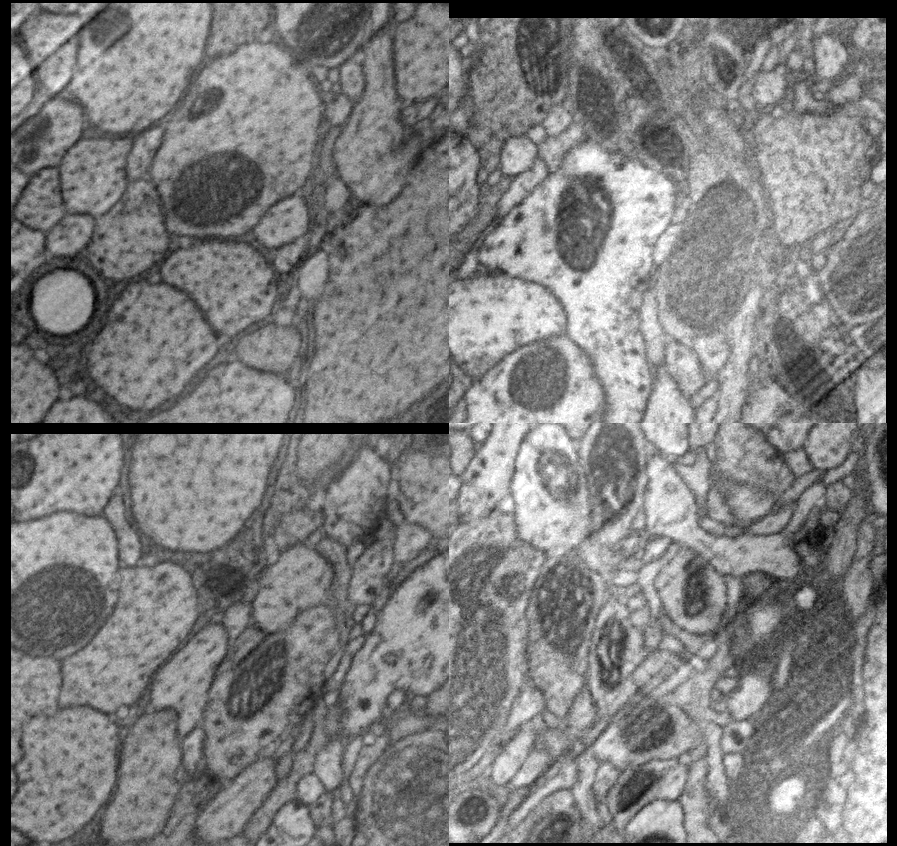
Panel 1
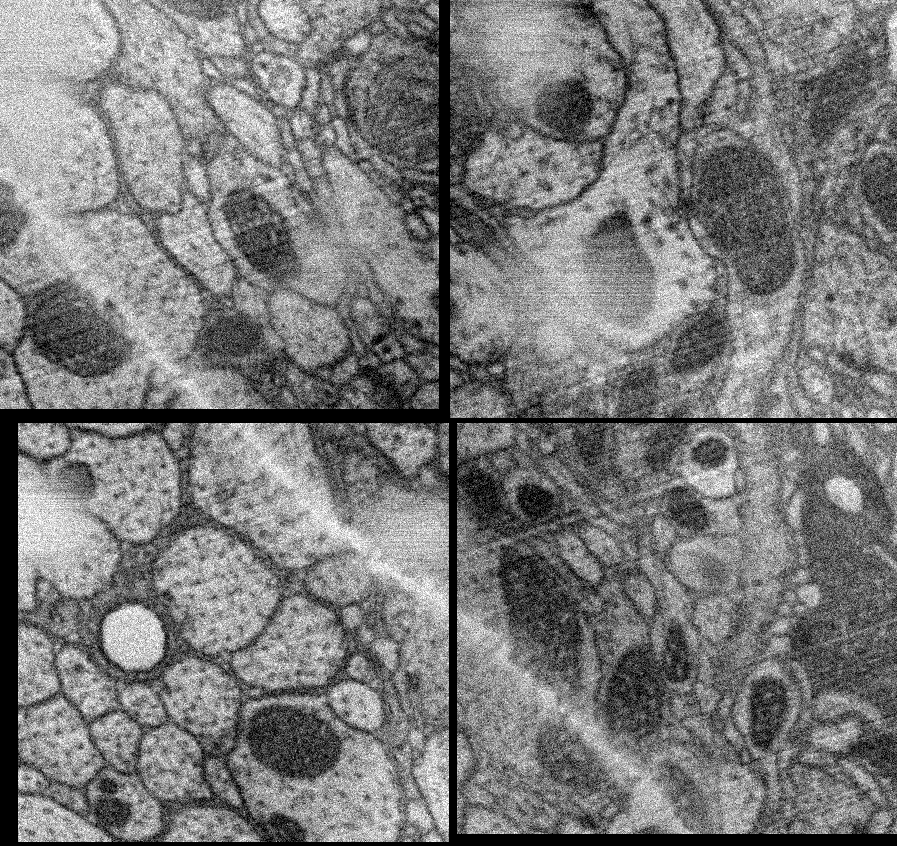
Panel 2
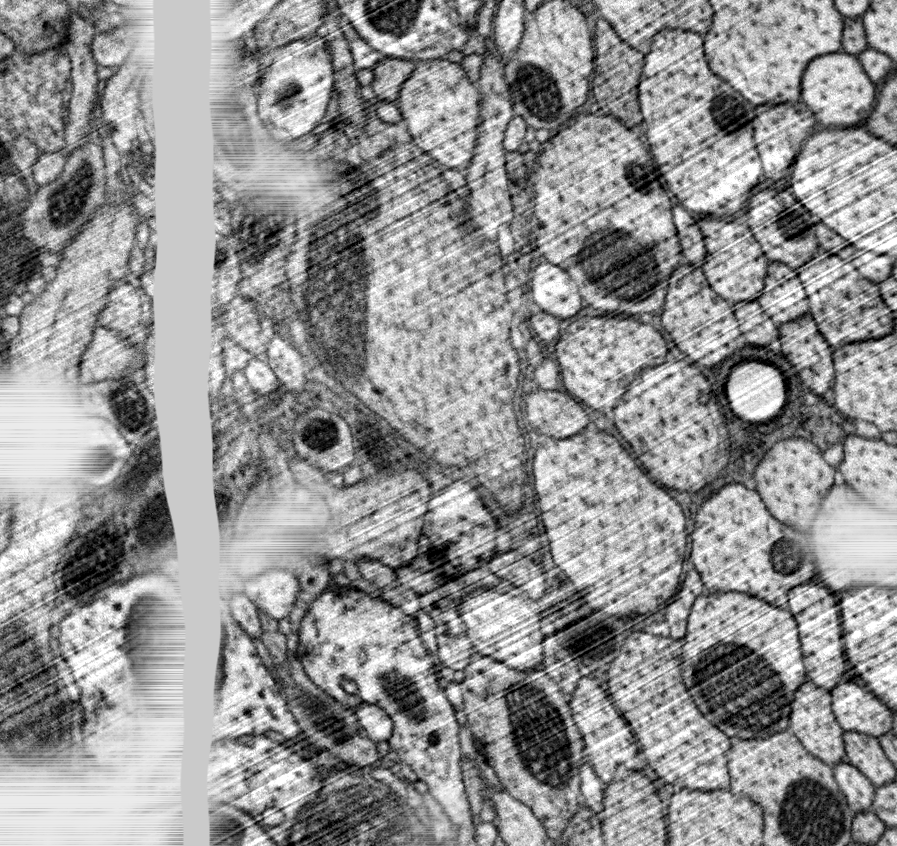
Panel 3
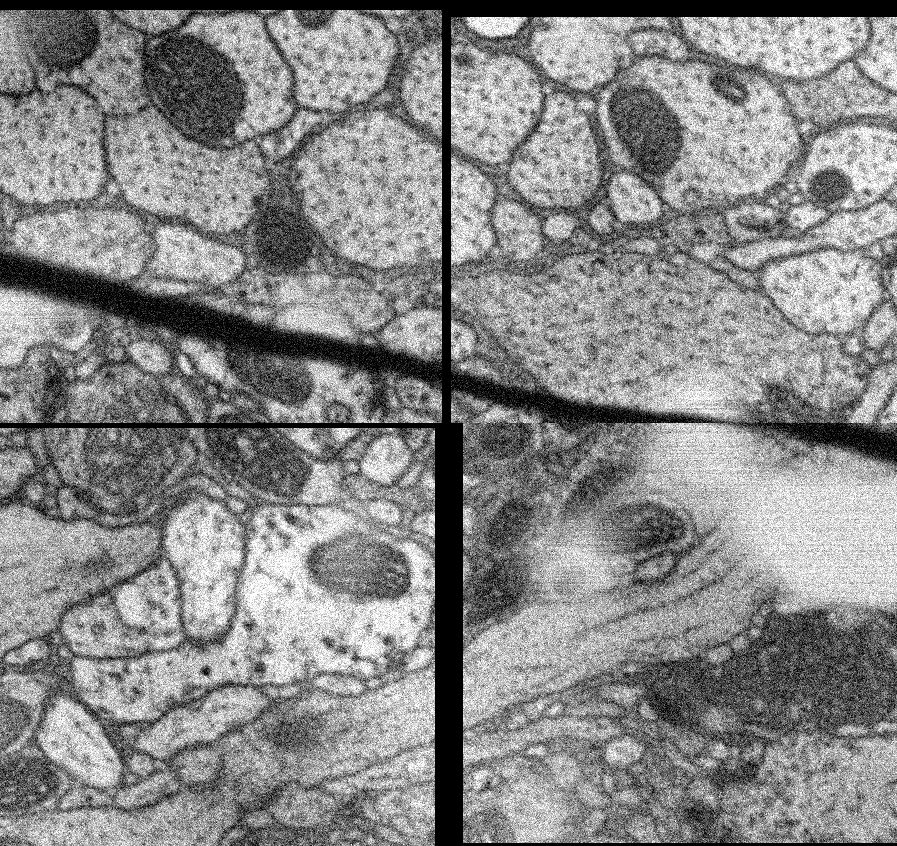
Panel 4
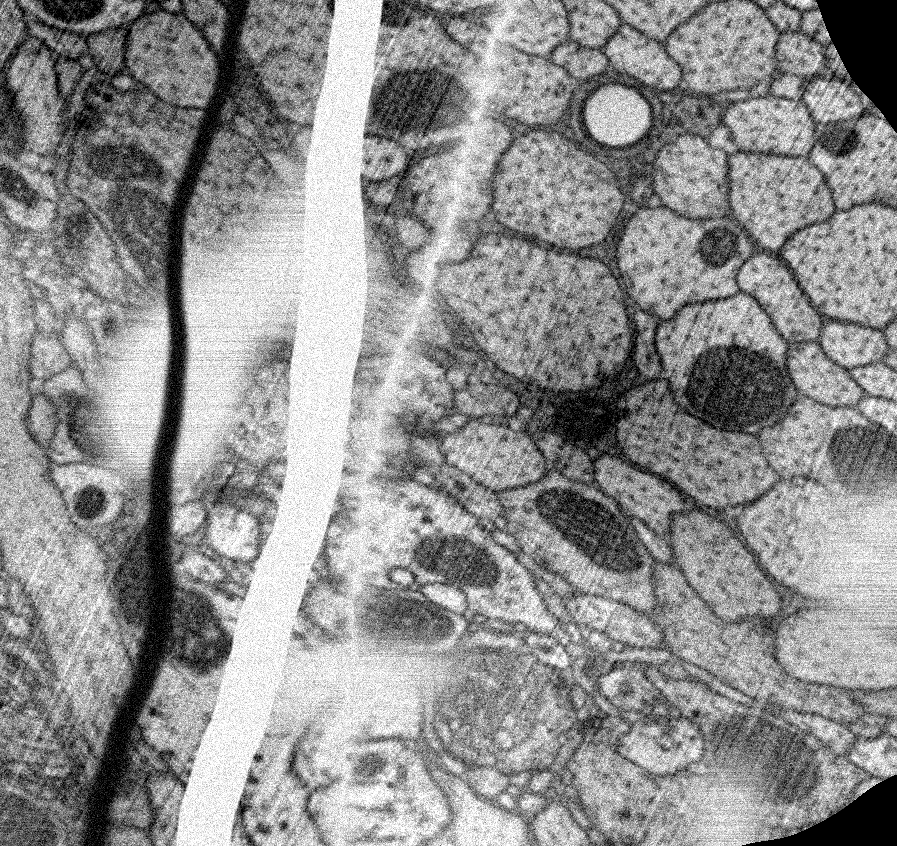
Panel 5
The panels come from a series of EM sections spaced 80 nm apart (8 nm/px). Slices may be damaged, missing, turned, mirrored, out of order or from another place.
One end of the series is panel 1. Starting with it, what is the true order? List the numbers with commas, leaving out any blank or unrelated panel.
1, 2, 3, 5, 4

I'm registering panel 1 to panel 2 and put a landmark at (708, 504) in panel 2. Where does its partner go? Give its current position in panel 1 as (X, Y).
(649, 794)

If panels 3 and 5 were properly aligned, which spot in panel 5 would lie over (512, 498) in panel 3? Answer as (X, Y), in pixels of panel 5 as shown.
(443, 342)

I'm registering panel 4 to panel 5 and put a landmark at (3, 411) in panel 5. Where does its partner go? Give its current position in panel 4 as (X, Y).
(693, 585)

